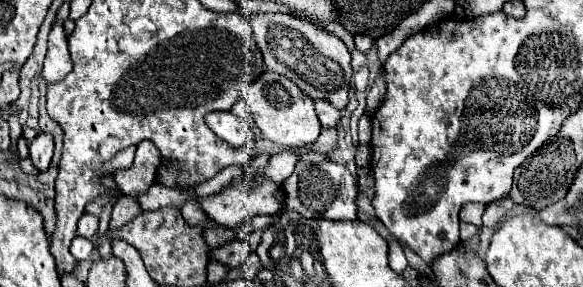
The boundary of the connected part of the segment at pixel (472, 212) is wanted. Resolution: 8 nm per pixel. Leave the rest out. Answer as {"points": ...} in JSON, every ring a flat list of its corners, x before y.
{"points":[[467,203,467,205,461,209,461,221,473,223,473,225,479,227,479,221,481,221,483,211,485,211,485,205,481,205,481,203]]}

